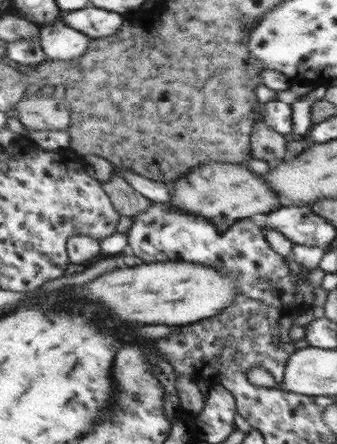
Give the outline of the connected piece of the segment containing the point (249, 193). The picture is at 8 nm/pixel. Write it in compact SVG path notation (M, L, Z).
M243 164L201 165L172 184L171 208L207 217L213 224L223 228L228 228L241 219L249 219L253 214L269 214L284 206L279 194L269 188L269 183Z

